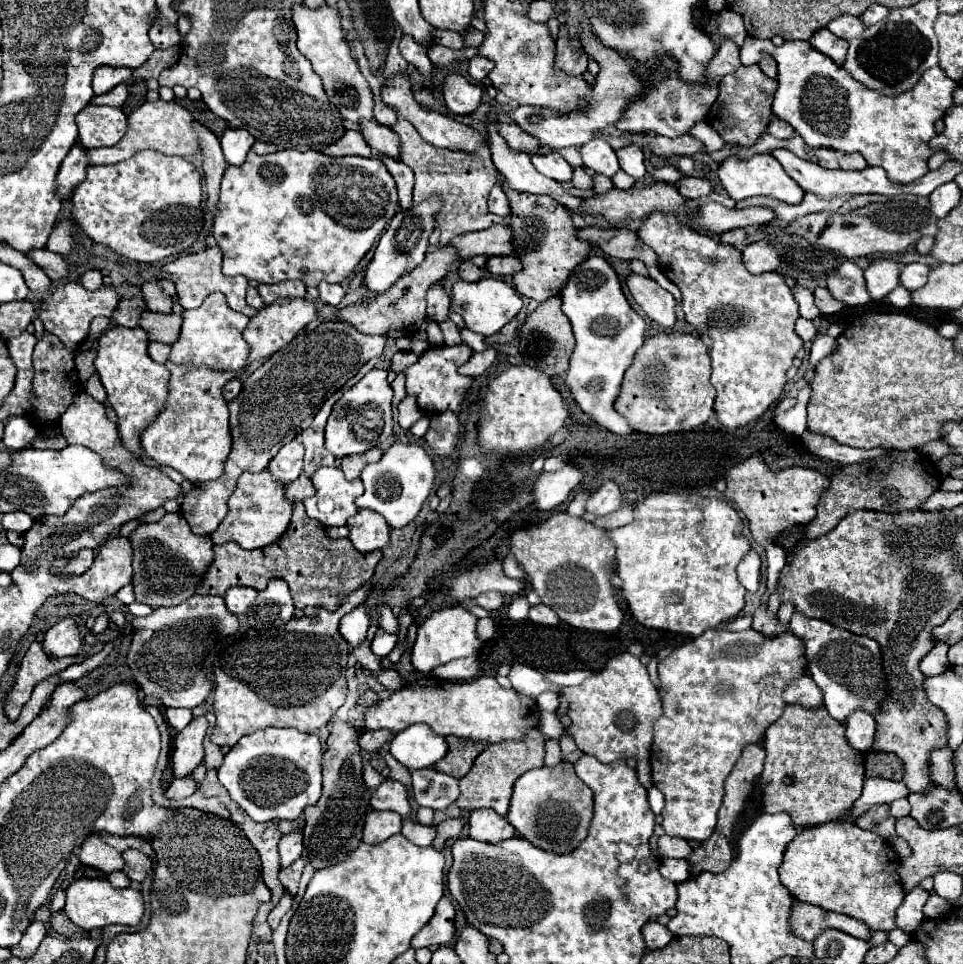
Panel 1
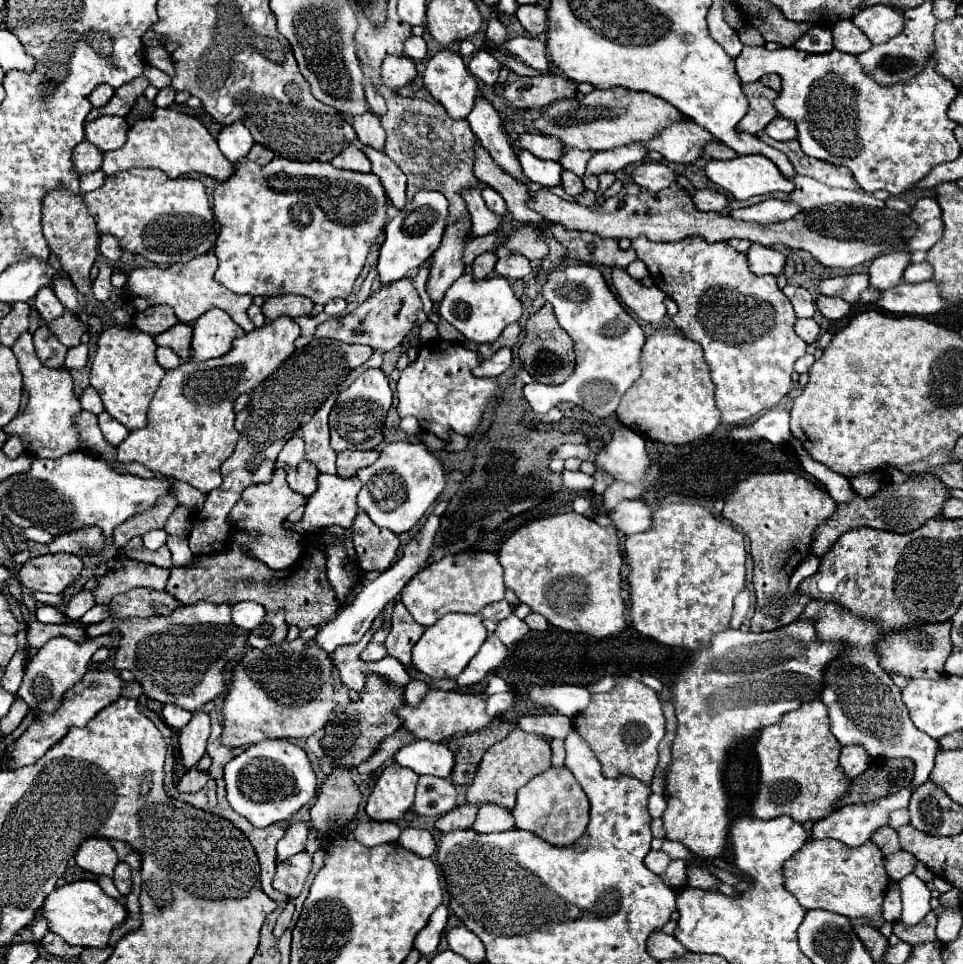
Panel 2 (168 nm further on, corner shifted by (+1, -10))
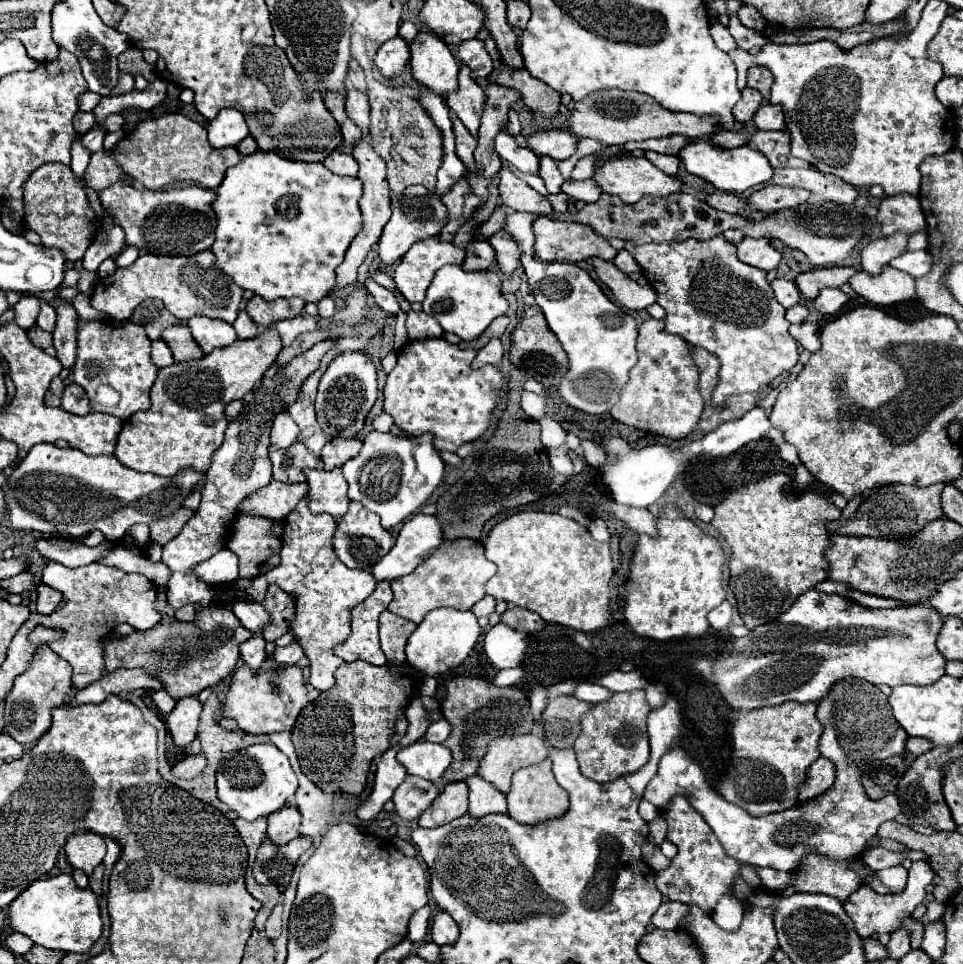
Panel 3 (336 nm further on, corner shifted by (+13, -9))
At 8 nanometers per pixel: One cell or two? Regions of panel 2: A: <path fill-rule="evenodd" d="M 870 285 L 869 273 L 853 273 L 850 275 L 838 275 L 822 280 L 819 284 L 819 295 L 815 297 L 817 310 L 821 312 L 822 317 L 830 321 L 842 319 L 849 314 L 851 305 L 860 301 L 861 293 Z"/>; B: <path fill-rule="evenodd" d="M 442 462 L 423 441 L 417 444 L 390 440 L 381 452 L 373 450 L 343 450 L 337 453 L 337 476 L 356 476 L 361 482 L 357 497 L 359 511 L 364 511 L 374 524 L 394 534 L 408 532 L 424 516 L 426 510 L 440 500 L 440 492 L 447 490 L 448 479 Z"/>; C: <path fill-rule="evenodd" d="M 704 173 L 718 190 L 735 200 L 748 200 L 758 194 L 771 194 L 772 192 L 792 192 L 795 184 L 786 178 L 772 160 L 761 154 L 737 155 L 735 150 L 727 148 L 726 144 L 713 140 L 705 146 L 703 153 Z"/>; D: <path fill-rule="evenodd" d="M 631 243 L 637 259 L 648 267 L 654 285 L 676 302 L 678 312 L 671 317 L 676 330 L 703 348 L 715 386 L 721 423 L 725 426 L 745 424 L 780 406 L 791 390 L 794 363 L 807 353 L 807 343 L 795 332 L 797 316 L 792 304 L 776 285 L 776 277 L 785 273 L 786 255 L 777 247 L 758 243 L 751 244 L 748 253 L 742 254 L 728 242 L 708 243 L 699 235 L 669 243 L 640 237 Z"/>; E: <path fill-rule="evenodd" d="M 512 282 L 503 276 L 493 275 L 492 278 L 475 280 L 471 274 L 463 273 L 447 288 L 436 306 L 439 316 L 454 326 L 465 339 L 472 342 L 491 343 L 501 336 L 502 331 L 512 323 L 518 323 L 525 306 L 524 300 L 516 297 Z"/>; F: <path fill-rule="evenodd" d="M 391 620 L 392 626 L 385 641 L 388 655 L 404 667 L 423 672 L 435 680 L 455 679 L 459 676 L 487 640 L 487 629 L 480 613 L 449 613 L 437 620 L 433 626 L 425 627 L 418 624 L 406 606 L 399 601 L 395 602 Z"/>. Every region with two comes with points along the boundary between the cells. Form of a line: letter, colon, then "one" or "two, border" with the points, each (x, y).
A: two, border (819, 295), (838, 295), (850, 305)
B: two, border (379, 452), (377, 458), (370, 465), (361, 467), (355, 475)
C: two, border (737, 155), (729, 159), (707, 158), (705, 160)
D: two, border (746, 254), (748, 267), (752, 271), (757, 274), (769, 273), (775, 277)
E: one
F: two, border (426, 627), (411, 649), (411, 662), (417, 670)

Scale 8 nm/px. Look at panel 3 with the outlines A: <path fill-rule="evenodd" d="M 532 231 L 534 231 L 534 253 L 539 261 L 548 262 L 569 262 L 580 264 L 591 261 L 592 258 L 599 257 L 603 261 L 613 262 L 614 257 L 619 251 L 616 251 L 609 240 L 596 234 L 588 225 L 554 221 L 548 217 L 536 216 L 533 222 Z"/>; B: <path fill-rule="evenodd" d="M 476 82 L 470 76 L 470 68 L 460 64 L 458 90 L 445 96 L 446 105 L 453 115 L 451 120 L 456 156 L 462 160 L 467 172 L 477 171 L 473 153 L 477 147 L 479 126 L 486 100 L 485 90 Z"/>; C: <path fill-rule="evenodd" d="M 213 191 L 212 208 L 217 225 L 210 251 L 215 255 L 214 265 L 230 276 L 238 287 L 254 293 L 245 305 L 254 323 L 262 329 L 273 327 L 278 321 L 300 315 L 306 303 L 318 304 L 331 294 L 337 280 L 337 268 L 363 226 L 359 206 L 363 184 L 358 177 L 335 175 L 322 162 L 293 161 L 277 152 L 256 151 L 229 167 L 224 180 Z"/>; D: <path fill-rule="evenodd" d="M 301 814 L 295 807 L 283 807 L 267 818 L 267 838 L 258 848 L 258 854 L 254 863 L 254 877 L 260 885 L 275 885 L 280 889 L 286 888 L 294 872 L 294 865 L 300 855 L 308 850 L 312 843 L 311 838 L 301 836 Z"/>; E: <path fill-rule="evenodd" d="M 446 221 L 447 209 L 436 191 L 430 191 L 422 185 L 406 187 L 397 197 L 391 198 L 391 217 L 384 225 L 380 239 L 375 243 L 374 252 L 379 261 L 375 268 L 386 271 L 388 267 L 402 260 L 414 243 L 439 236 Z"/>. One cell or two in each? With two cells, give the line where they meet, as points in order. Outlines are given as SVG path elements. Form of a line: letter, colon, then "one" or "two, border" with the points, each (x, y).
A: one
B: two, border (453, 116), (464, 127), (476, 138)
C: two, border (254, 295), (259, 295), (267, 300), (296, 296), (305, 303)
D: two, border (300, 836), (295, 836), (284, 844), (275, 844), (267, 838)
E: one

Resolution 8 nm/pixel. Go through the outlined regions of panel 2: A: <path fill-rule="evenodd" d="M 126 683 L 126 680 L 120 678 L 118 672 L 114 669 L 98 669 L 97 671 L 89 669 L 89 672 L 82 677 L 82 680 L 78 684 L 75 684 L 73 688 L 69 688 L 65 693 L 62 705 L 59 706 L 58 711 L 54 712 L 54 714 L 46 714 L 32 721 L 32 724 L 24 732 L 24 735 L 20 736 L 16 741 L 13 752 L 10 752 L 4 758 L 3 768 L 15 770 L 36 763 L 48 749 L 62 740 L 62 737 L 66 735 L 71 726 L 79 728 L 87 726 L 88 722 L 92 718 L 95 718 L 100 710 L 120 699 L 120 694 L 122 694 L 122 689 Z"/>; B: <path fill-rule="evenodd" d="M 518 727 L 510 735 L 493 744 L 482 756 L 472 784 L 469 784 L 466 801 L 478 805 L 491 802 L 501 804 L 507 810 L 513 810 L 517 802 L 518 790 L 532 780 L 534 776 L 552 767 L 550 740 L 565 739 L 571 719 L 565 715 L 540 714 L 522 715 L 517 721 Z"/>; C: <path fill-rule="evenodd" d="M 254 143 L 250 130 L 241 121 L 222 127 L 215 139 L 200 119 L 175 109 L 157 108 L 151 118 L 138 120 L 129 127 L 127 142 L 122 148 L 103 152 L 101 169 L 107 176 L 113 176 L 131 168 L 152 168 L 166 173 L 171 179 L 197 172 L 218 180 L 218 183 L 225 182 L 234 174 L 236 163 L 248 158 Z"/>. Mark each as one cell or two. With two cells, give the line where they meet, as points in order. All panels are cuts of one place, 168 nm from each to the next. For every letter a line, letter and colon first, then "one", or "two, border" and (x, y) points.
A: one
B: two, border (519, 728), (526, 732), (539, 734), (549, 740)
C: two, border (217, 139), (216, 143), (219, 149), (235, 164)

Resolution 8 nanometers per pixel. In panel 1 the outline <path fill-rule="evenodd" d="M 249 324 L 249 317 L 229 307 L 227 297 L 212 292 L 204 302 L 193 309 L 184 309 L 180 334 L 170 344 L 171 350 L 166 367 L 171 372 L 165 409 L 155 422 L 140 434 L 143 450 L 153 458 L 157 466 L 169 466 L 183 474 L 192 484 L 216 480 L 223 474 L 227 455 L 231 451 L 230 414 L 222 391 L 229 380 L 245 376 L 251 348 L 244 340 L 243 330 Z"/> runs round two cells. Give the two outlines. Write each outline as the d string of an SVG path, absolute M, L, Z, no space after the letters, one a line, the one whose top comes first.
M212 292L198 308L183 310L180 334L170 344L168 362L196 369L205 366L216 373L232 373L241 378L245 376L251 352L243 336L248 324L249 317L230 308L225 294Z
M167 362L166 367L171 372L168 385L167 403L165 409L155 422L140 434L143 450L153 458L157 466L169 466L183 474L182 476L192 484L216 480L223 474L227 455L231 451L232 437L230 433L230 414L222 391L225 384L233 379L232 373L216 373L205 366L198 369L190 365L174 365Z

